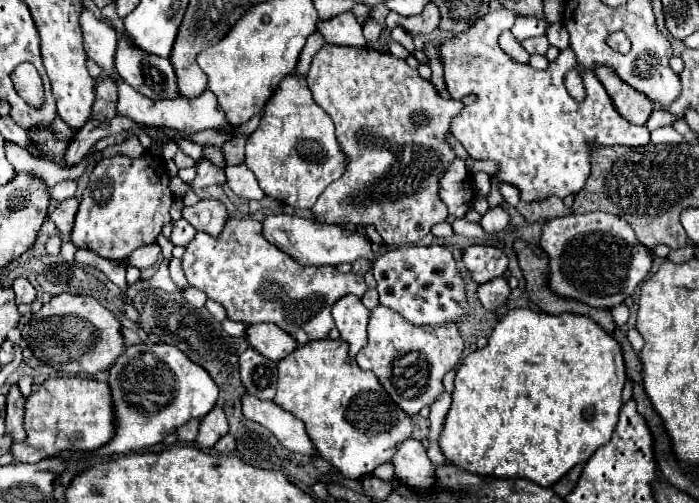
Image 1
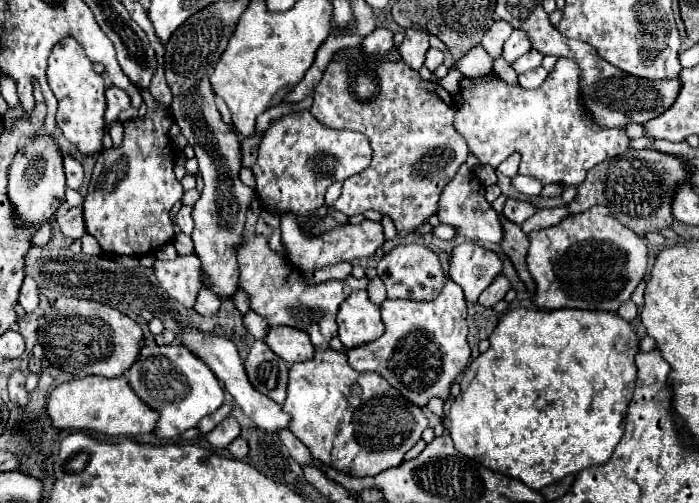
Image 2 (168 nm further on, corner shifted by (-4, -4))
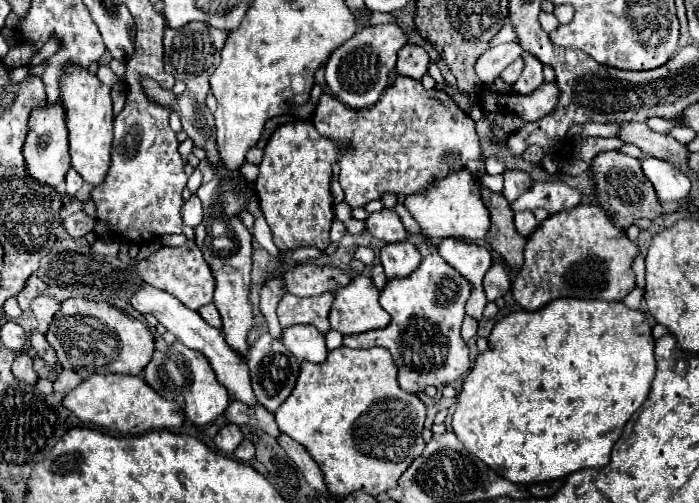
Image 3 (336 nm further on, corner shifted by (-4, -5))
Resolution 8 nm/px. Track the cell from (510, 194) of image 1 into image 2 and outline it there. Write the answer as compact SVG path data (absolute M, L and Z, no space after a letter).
M516 175L512 179L512 183L514 183L516 191L520 191L524 195L538 195L542 191L542 183L530 175Z

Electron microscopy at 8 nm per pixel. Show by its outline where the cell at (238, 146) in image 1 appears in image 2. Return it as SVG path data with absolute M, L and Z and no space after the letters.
M254 135L252 139L242 139L242 163L244 163L244 167L252 167L256 163L258 145L260 145L258 135Z

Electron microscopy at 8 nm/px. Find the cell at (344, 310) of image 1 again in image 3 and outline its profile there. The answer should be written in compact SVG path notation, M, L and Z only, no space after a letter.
M354 276L346 288L334 292L330 326L342 336L378 330L390 324L390 314L378 304L378 294L368 276Z

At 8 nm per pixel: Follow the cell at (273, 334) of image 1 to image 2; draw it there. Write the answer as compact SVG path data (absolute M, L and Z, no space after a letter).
M288 325L270 327L270 333L264 341L272 347L272 351L276 351L276 355L280 355L288 363L308 361L314 357L314 345L308 333Z

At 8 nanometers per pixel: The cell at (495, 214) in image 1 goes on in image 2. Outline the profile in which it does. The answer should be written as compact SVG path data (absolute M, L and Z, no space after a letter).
M508 199L504 205L504 217L508 217L510 221L522 225L528 217L532 217L538 211L536 205L528 203L528 201L518 201L518 199Z

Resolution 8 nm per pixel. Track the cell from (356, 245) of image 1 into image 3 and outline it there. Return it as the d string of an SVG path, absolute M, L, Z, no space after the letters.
M382 210L382 212L370 214L368 220L366 220L366 230L374 238L378 238L378 240L382 240L386 244L408 238L408 232L404 230L398 214L390 212L390 210Z

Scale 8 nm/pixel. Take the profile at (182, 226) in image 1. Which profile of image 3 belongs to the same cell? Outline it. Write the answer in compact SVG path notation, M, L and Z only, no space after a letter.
M192 196L184 206L182 206L182 222L186 226L196 228L202 222L202 204L198 196Z

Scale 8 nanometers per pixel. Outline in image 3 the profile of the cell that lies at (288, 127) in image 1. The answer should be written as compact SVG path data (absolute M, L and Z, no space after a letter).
M290 122L274 130L264 148L254 188L278 250L294 250L298 246L316 246L324 250L328 246L330 224L334 220L330 192L332 166L340 162L348 150L348 144L320 136L312 122Z

